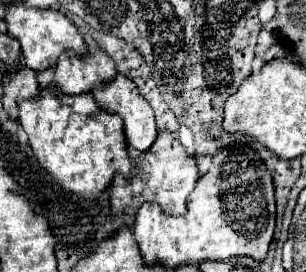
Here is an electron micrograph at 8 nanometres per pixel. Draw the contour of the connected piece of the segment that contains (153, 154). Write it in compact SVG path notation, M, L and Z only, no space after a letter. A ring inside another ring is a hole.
M160 132L150 152L138 152L128 146L128 156L132 160L130 180L122 180L122 176L118 176L110 188L110 204L114 214L136 212L144 202L158 202L162 210L172 216L186 212L188 194L194 190L198 180L198 166L194 156L184 150L178 138L174 138L170 132Z

